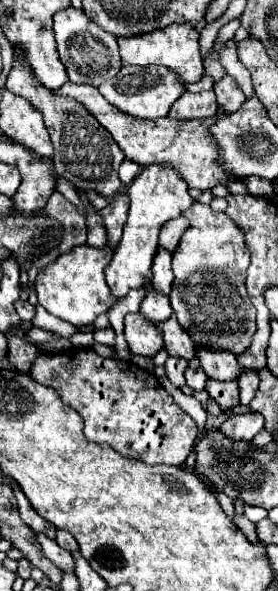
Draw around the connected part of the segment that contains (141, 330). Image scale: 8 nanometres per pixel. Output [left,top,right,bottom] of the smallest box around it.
[125,313,163,357]

